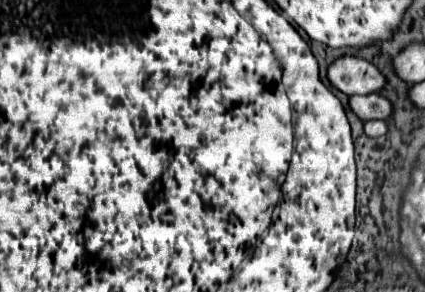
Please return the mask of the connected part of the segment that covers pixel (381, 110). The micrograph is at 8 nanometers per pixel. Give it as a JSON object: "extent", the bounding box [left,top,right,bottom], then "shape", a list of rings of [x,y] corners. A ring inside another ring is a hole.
{"extent":[350,93,394,121],"shape":[[[372,93],[372,95],[354,95],[350,97],[350,107],[352,111],[362,119],[362,121],[370,121],[370,119],[388,119],[394,111],[392,103],[380,95],[380,93]]]}

